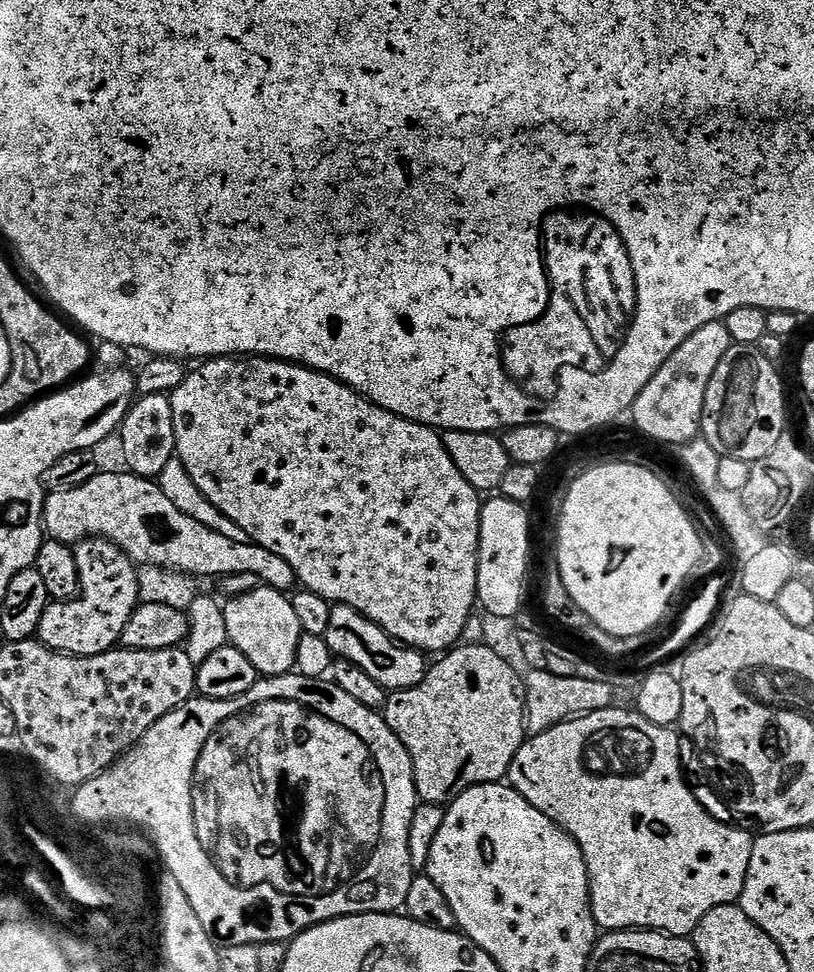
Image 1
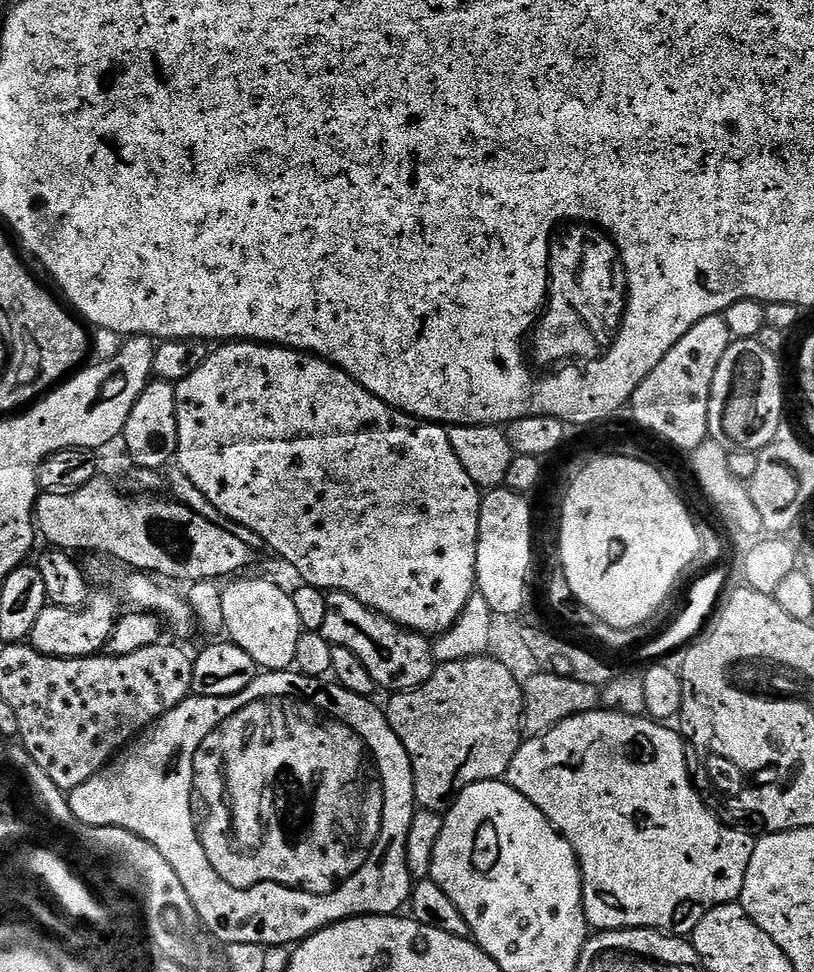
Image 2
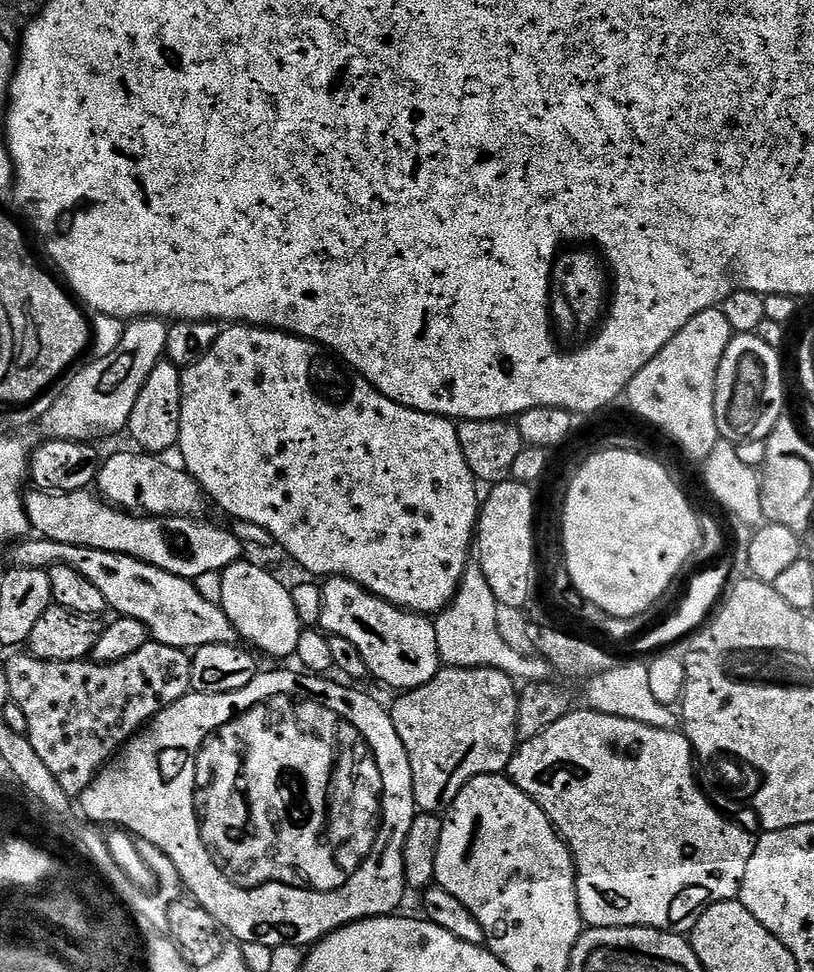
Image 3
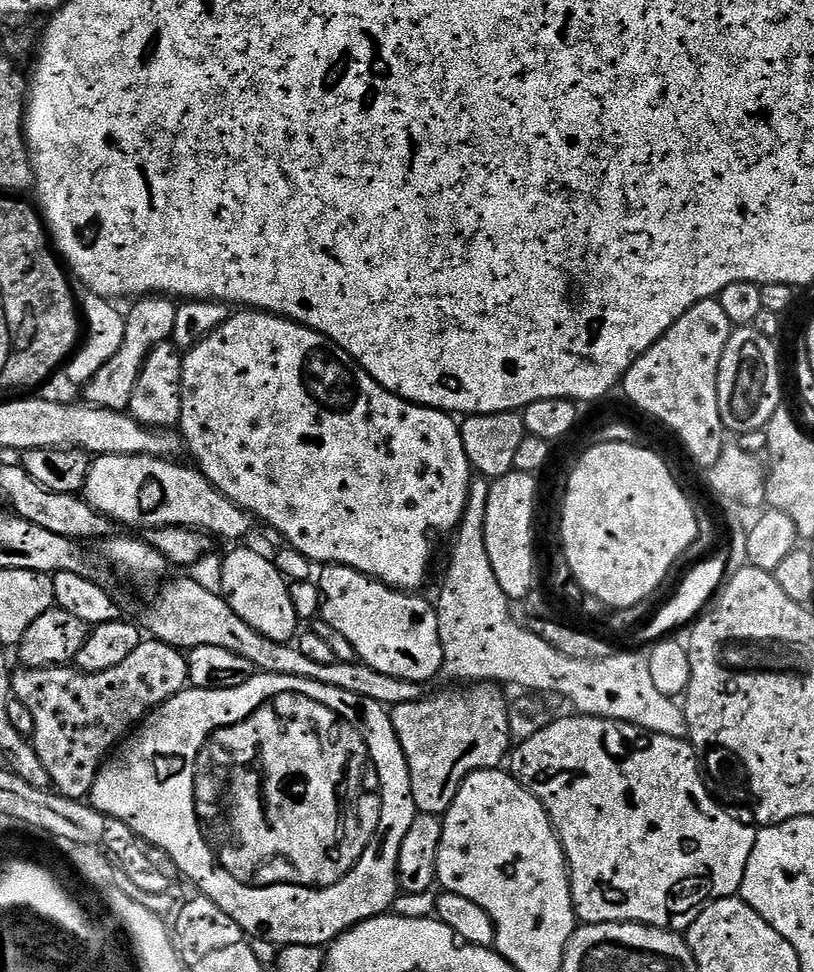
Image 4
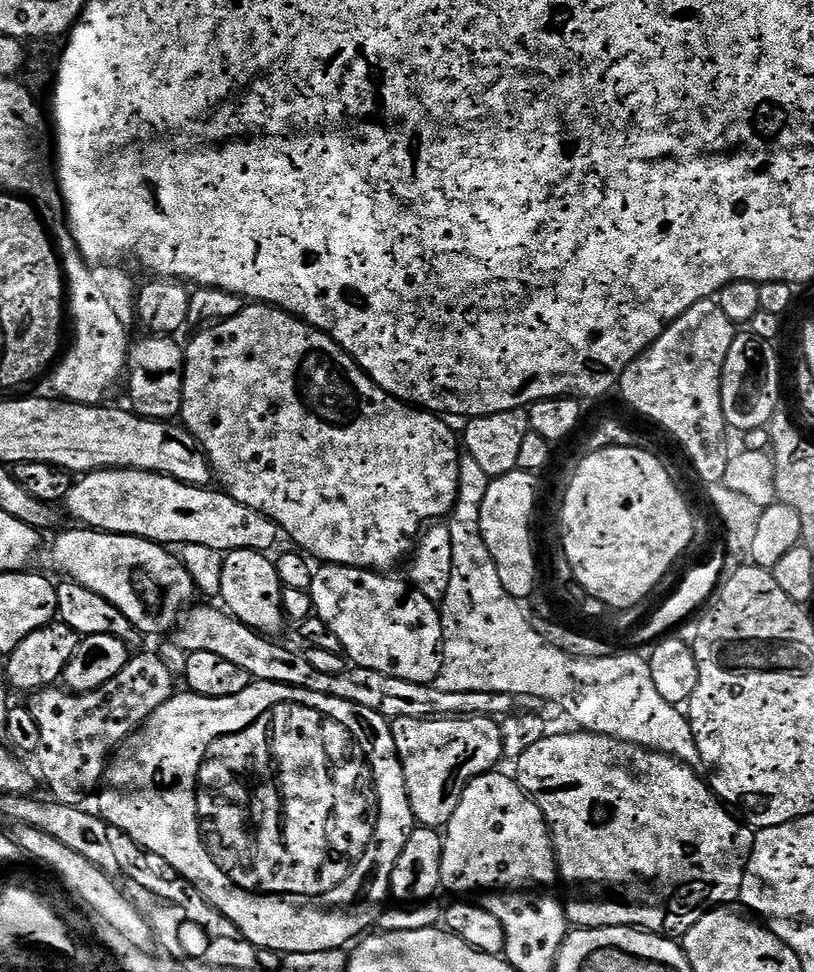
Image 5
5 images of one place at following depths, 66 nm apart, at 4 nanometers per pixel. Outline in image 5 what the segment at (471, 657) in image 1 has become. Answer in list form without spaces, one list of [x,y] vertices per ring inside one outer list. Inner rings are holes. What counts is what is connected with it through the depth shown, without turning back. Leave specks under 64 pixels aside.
[[[398,716],[391,721],[391,725],[394,746],[396,747],[396,753],[400,756],[400,765],[404,771],[404,777],[406,778],[406,794],[410,798],[410,810],[412,811],[414,819],[416,819],[417,825],[421,828],[435,828],[437,830],[447,829],[450,818],[454,814],[454,810],[458,810],[458,802],[462,798],[466,786],[474,777],[484,776],[487,772],[493,771],[493,769],[499,765],[496,763],[499,762],[500,755],[505,755],[506,752],[504,747],[504,733],[501,725],[491,716],[427,716],[426,718],[402,718]]]

